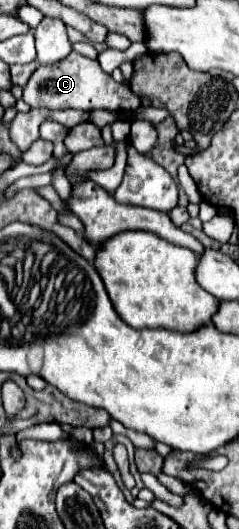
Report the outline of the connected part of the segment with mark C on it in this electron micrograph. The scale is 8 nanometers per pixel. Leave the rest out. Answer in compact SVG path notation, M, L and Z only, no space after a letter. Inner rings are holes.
M76 51L68 57L60 59L54 65L38 65L24 85L22 99L30 107L46 107L46 109L108 109L114 113L134 113L140 107L140 97L132 93L130 87L116 83L108 73L102 71L98 61L92 61Z

